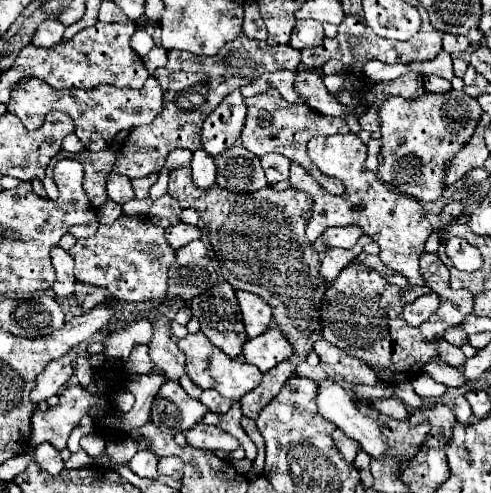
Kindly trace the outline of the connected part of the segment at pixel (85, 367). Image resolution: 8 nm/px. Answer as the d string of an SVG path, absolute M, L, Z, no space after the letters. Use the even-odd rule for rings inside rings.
M84 356L76 358L76 380L80 386L88 386L92 382L92 368L90 368L88 358Z

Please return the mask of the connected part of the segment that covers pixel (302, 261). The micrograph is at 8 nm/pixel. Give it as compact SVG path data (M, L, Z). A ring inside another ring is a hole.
M190 166L170 172L168 194L174 196L182 208L196 208L200 212L200 220L210 230L210 242L224 280L236 290L254 292L268 302L274 308L274 322L282 328L294 348L292 358L268 370L260 384L240 398L242 414L258 418L260 410L282 390L298 362L306 360L314 342L322 338L318 308L328 284L318 276L320 256L304 234L312 200L300 190L288 188L284 192L274 192L270 186L252 194L232 194L214 184L204 192L194 186Z

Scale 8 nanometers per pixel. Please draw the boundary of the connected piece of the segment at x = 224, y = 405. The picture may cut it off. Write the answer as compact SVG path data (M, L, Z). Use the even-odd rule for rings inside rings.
M202 392L200 400L208 406L210 412L214 414L226 414L232 406L232 400L226 400L224 396L220 396L218 392Z

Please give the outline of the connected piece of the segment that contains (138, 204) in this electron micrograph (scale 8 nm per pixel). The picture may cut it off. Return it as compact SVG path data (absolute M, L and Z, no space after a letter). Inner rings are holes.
M146 198L146 200L130 200L126 204L122 204L122 214L124 216L146 216L148 210L152 206L152 200Z

